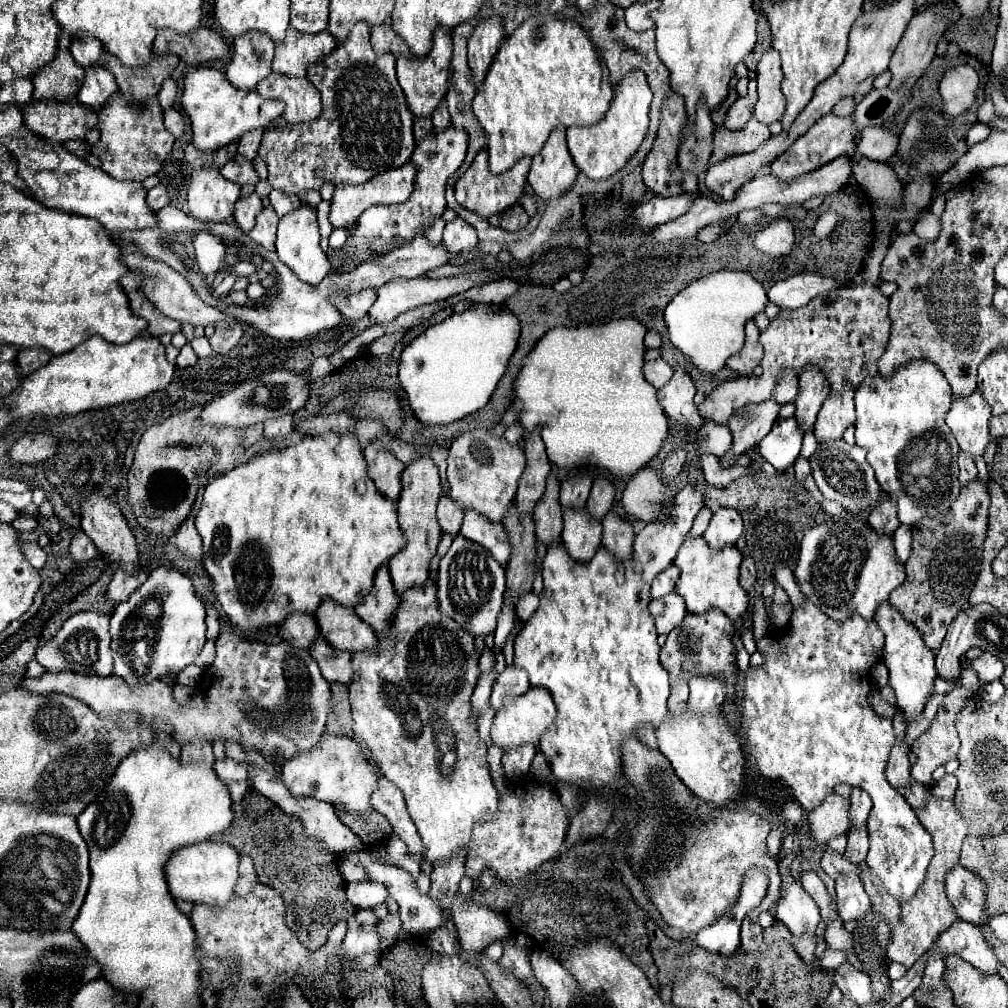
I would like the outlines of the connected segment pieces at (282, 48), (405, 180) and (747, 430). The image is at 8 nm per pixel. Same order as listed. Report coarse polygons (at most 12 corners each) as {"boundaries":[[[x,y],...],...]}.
{"boundaries":[[[327,31],[289,37],[275,45],[273,71],[305,75],[307,65],[335,45]],[[411,163],[359,185],[337,183],[329,221],[347,227],[369,205],[403,203]],[[747,405],[729,421],[733,447],[719,459],[733,467],[739,455],[769,433],[781,405]]]}

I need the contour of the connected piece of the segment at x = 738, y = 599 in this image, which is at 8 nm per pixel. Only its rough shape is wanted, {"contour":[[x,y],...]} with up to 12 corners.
{"contour":[[687,535],[675,591],[689,613],[713,607],[739,619],[743,555]]}

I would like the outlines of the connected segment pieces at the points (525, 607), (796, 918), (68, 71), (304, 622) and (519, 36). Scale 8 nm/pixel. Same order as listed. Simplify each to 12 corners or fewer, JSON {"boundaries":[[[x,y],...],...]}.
{"boundaries":[[[533,591],[523,593],[517,601],[517,617],[529,619],[539,605]],[[797,881],[781,893],[775,917],[795,935],[813,933],[817,903]],[[69,51],[39,69],[33,99],[69,99],[83,67]],[[291,613],[279,635],[295,647],[309,649],[319,635],[317,621],[307,613]],[[549,11],[503,41],[473,99],[489,169],[593,125],[613,87]]]}

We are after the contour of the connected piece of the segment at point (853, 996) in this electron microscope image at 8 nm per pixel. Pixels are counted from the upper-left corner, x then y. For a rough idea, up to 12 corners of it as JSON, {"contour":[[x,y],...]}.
{"contour":[[851,963],[835,971],[835,985],[861,1007],[873,1001],[867,973]]}

